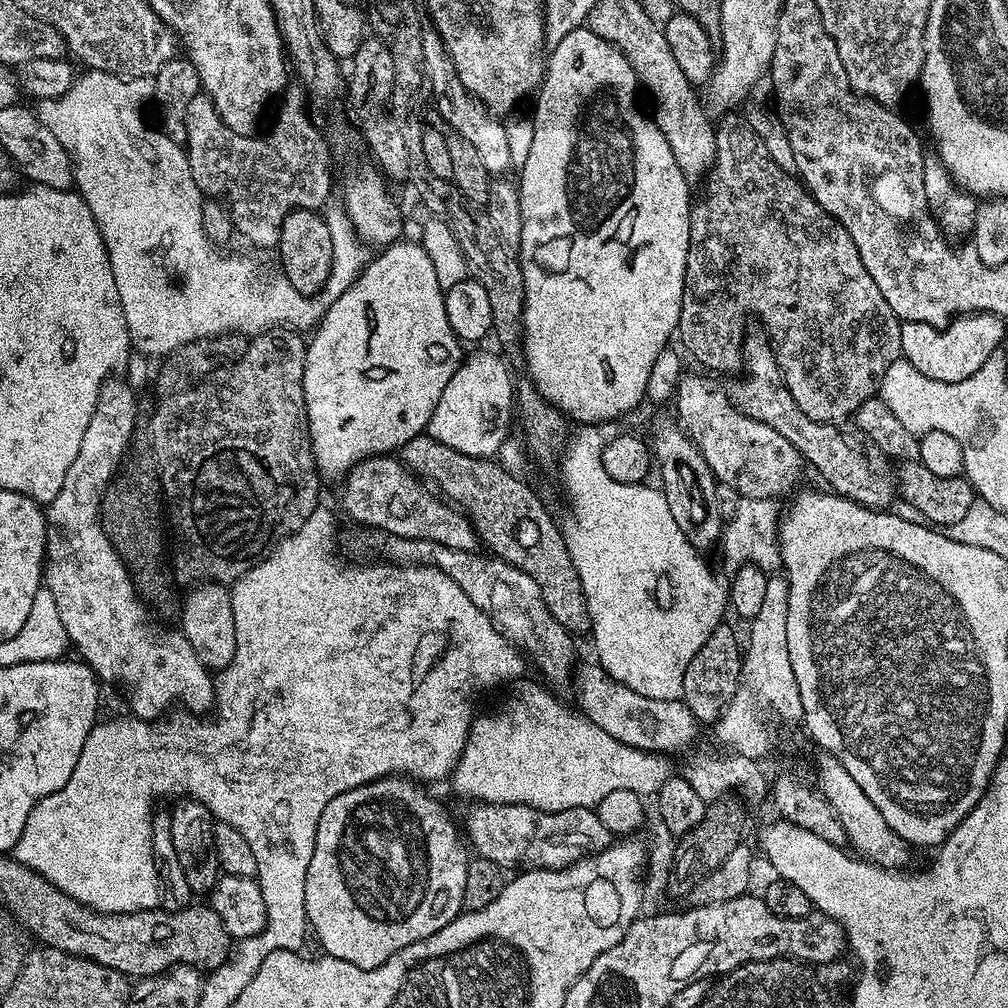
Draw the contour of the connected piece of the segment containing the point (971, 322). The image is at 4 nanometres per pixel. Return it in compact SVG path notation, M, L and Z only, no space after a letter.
M970 312L961 314L951 322L937 326L922 322L901 323L902 356L909 360L922 374L942 382L962 382L970 374L982 370L982 362L1001 351L1004 340L1005 321L993 312Z

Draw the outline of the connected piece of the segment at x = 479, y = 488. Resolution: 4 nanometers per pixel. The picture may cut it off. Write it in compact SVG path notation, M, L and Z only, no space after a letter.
M429 434L410 438L410 442L399 448L398 459L413 476L427 478L443 499L462 509L491 555L510 562L510 566L530 574L530 578L538 582L546 610L558 618L567 632L579 634L591 629L586 594L582 590L578 570L574 570L570 550L566 550L561 525L552 521L547 506L526 481L519 480L514 473L495 464L495 459L459 453Z

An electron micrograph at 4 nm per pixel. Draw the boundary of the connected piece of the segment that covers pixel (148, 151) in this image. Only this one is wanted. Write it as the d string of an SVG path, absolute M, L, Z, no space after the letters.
M88 70L83 74L77 75L76 81L72 83L70 90L66 90L66 94L62 94L53 100L41 100L34 108L36 119L42 122L42 126L46 126L46 130L50 130L50 134L54 134L54 138L58 138L58 142L62 142L62 146L72 158L74 188L75 191L80 193L80 197L86 202L86 206L90 206L90 210L96 219L98 230L104 239L104 245L110 258L110 270L114 270L114 286L118 286L118 298L122 298L122 310L126 316L128 335L133 349L150 358L155 358L155 356L160 358L190 341L206 339L208 337L220 338L225 334L232 334L228 332L259 334L266 328L275 328L277 326L287 326L297 330L305 330L304 328L308 327L308 329L311 329L319 321L320 317L324 315L324 311L335 300L342 298L342 294L346 294L348 287L360 277L361 272L364 270L364 265L370 259L369 249L365 247L360 237L357 236L348 215L339 207L332 208L329 212L325 211L323 213L323 218L330 234L332 263L328 265L328 276L324 279L323 284L320 285L320 291L313 292L311 296L303 296L298 290L294 290L294 286L290 286L290 282L284 275L276 274L276 276L271 276L270 273L264 272L263 266L254 257L239 256L236 252L224 252L228 250L221 250L217 245L210 243L204 236L204 231L202 230L202 193L190 174L190 162L188 161L187 151L181 145L174 143L159 127L148 128L147 122L144 121L144 103L148 99L151 101L153 96L154 84L147 76L125 78L123 76L115 76L109 72L93 72Z

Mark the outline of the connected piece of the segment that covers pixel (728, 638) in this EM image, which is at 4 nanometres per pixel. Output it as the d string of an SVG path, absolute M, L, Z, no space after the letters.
M721 622L706 638L706 646L694 654L690 666L686 666L684 679L684 705L694 714L694 718L701 724L715 725L724 711L728 709L729 702L734 698L740 682L740 669L742 667L742 640L736 637L734 629L728 622Z

